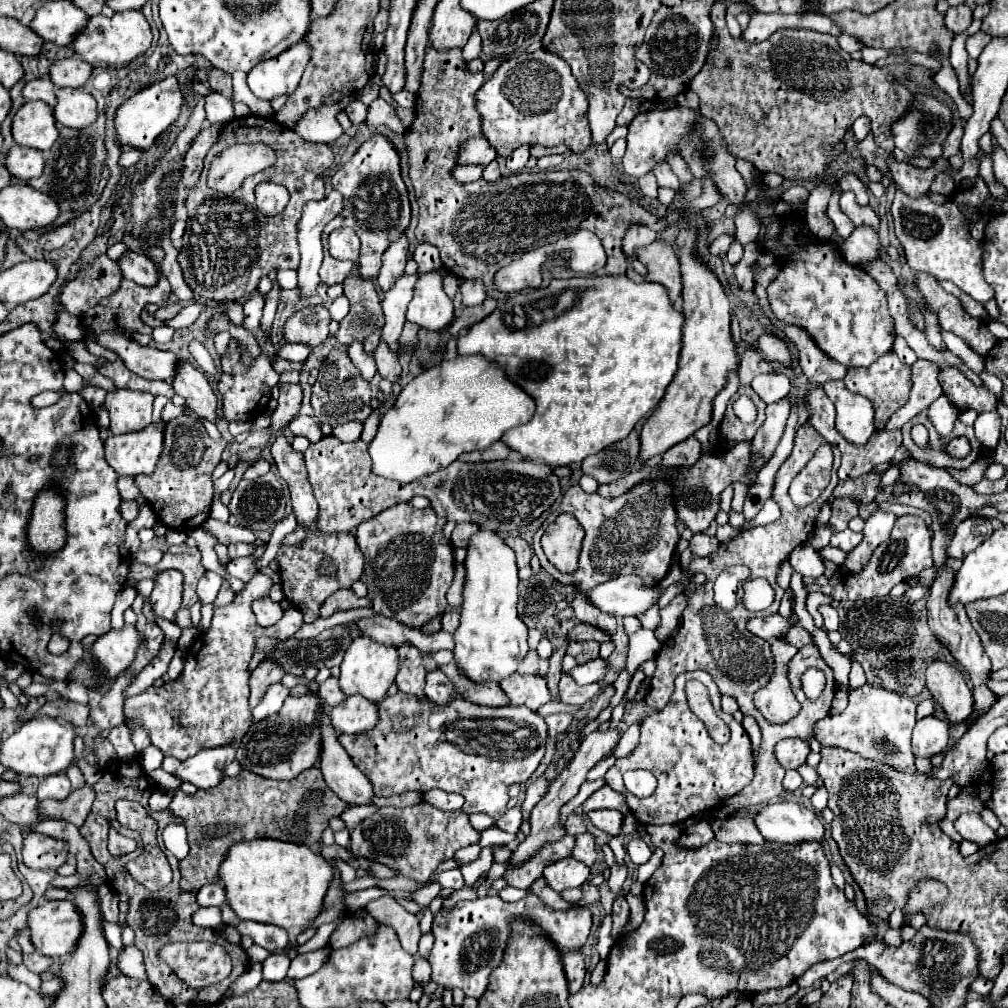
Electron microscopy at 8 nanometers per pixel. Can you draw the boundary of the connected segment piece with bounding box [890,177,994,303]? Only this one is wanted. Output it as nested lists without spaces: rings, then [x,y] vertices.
[[[978,177],[978,181],[974,183],[974,189],[970,189],[970,193],[958,191],[956,197],[950,197],[946,205],[936,205],[926,195],[908,197],[904,191],[900,191],[900,187],[896,187],[896,197],[894,197],[894,203],[890,209],[892,217],[894,217],[894,233],[900,241],[900,245],[904,247],[906,263],[910,265],[910,269],[930,273],[940,281],[948,279],[980,303],[986,303],[988,299],[992,299],[994,291],[984,281],[984,275],[982,275],[982,245],[980,245],[980,241],[972,239],[970,223],[964,219],[958,205],[970,203],[978,209],[984,203],[984,199],[988,199],[988,197],[990,197],[990,193],[988,193],[988,187],[982,181],[982,177]]]

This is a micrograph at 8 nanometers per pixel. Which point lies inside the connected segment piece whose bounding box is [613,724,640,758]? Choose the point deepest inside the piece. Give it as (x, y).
(629, 740)

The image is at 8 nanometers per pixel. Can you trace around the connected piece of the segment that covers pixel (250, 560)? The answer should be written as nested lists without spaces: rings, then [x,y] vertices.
[[[242,557],[242,559],[232,559],[228,565],[226,565],[228,573],[238,577],[238,579],[252,579],[258,569],[256,569],[256,557]]]

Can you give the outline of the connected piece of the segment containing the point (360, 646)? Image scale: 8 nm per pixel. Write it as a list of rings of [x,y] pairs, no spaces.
[[[356,637],[344,653],[344,661],[340,665],[340,689],[346,695],[364,695],[372,703],[380,703],[386,697],[388,687],[394,683],[398,673],[398,651],[390,645],[380,645],[370,641],[370,637]]]

